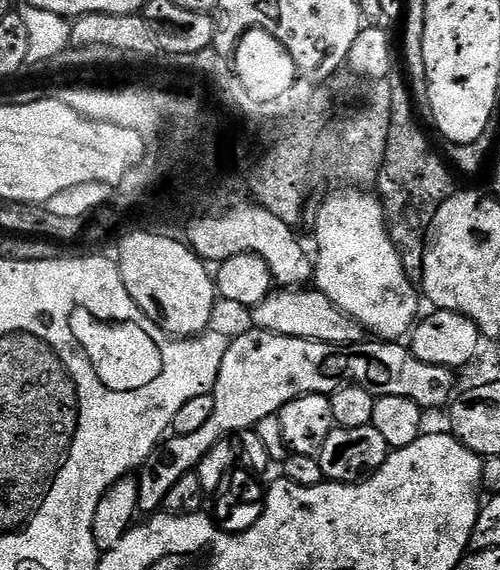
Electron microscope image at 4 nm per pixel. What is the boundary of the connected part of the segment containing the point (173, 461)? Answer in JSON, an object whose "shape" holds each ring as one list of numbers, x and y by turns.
{"shape":[[248,328,245,334,240,334,237,338,233,337,228,343,226,356,222,356,222,368,218,372,216,387,211,392,214,400,214,413,210,416,210,420,206,420,206,425,198,428,198,432,190,432,190,436,177,434,165,437,156,450,150,452,148,459,140,465,138,471,139,513,144,516,157,513,166,500,166,492,170,492,170,488,174,488,174,483,182,480,184,474,193,473,206,456,206,452,214,448,214,444,225,441,229,436,236,436,245,430,255,428,262,420,266,420,266,416,279,414,284,405,303,394,330,396,338,388,355,384,358,388,366,388,366,392,376,395,377,398,406,396,422,408,440,406,444,401,447,403,448,393,452,390,453,371,447,370,444,366,422,364,422,360,415,358,407,345,400,345,404,344,396,340,365,340,335,346,305,338,278,336,274,332,255,328]]}

